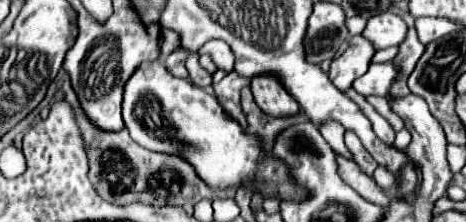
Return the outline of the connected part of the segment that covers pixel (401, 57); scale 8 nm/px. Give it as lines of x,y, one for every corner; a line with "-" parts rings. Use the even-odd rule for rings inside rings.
410,28
406,40
400,44
400,52
398,52
398,56
394,58
394,62
400,66
402,74
408,76
410,70
414,70
414,66
416,66
416,62
418,62
418,58
420,58
422,54
424,54
424,46
420,44
420,40
418,40
418,36
416,36
416,30

